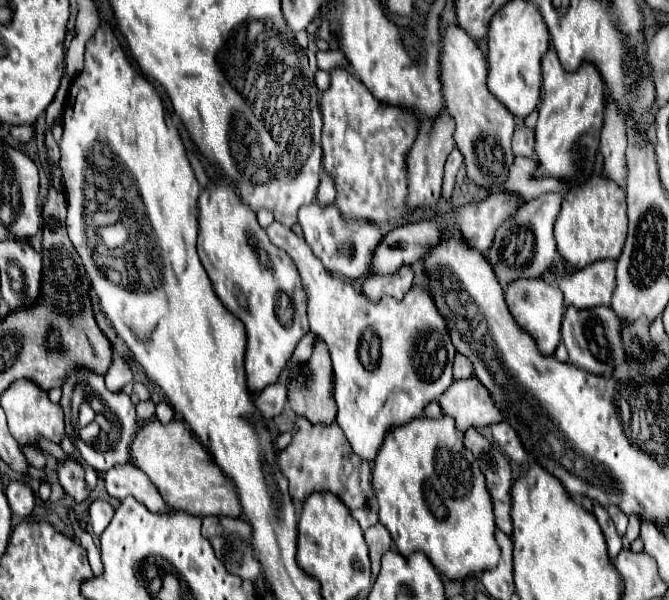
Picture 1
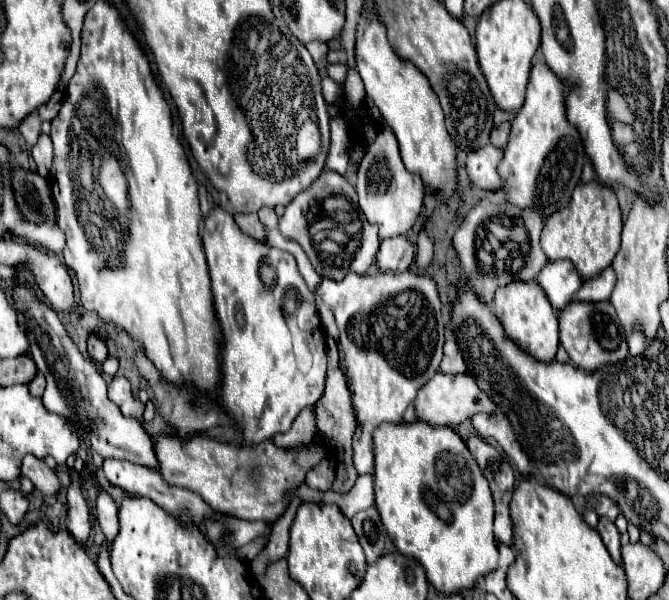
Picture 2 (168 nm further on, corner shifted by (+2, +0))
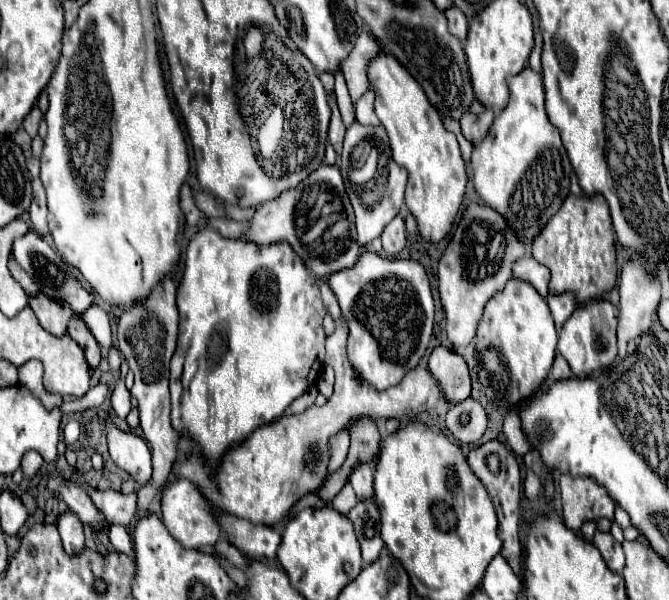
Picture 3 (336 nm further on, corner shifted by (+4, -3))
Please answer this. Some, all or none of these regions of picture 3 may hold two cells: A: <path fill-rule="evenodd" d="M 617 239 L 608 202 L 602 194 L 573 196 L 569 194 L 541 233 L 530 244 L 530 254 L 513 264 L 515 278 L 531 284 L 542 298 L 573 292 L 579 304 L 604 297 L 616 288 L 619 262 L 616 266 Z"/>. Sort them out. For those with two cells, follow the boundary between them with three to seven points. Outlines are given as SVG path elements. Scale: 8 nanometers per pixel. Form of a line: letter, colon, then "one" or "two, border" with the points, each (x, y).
A: two, border (530, 254), (549, 270), (549, 292), (551, 294)

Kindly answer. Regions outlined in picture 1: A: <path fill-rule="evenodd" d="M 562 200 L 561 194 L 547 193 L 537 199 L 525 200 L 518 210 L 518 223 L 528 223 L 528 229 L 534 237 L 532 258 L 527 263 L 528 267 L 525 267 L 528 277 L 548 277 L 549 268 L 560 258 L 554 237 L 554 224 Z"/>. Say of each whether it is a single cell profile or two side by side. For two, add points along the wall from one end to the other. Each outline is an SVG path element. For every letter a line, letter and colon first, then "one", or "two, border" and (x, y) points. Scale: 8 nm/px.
A: one

